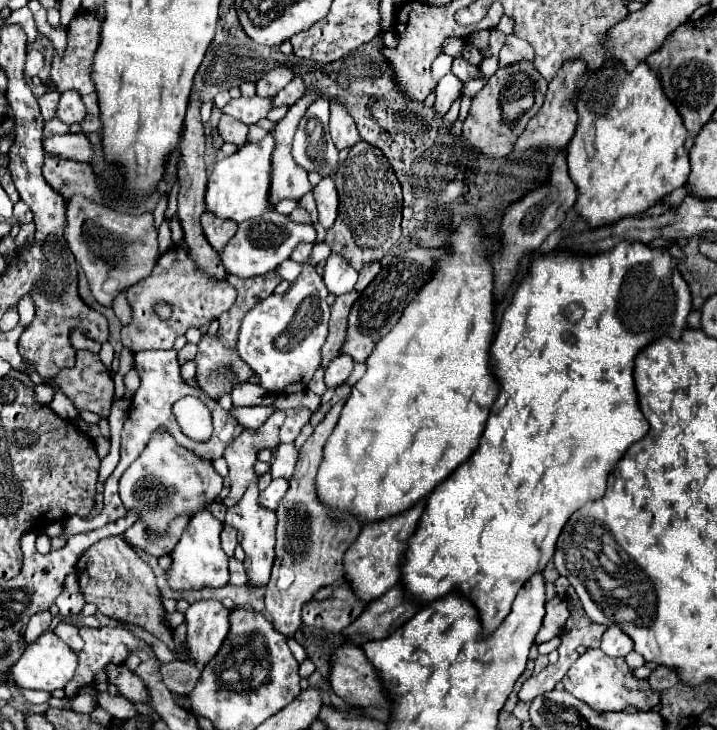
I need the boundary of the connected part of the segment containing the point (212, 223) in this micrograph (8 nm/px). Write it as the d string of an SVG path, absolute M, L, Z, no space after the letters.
M207 213L201 215L201 227L209 245L219 253L225 249L225 245L237 231L237 223L231 223L225 219L213 219L213 215L207 215Z

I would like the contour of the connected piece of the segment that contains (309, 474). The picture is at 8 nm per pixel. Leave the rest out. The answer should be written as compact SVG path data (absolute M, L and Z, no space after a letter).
M345 401L333 405L333 409L325 415L325 419L315 427L315 433L303 443L299 449L299 459L295 463L293 477L289 479L289 489L285 497L279 501L277 515L277 533L275 533L275 563L271 581L267 583L265 607L273 617L273 625L285 637L293 637L297 627L301 625L301 607L311 601L313 595L327 585L335 585L343 579L343 553L355 541L361 531L361 523L357 519L333 521L327 515L327 507L323 507L315 495L315 471L323 459L323 445L343 409Z

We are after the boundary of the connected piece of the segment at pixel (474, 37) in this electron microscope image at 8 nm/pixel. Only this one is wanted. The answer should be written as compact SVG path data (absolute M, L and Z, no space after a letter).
M489 30L477 31L470 35L468 42L476 46L479 50L482 50L488 47L489 35Z

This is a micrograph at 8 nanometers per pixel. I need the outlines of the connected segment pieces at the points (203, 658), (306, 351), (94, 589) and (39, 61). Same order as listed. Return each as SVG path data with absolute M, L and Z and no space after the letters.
M197 601L185 611L187 661L207 665L227 637L227 615L219 601Z
M299 245L291 253L291 259L303 265L303 271L299 273L297 281L291 283L289 290L283 294L271 294L269 297L257 303L241 321L239 329L239 341L237 351L239 357L261 377L261 387L265 387L271 393L299 393L307 389L307 383L311 381L313 373L319 369L319 351L323 347L323 339L327 337L327 323L329 323L329 305L327 305L327 287L315 265L309 265L313 245Z
M107 537L95 543L77 563L77 577L85 593L85 601L97 605L103 615L123 619L153 633L173 649L173 631L163 621L163 607L155 575L151 567L123 541L123 537Z
M27 51L23 73L29 77L35 77L41 71L41 67L43 67L43 53L41 51Z

